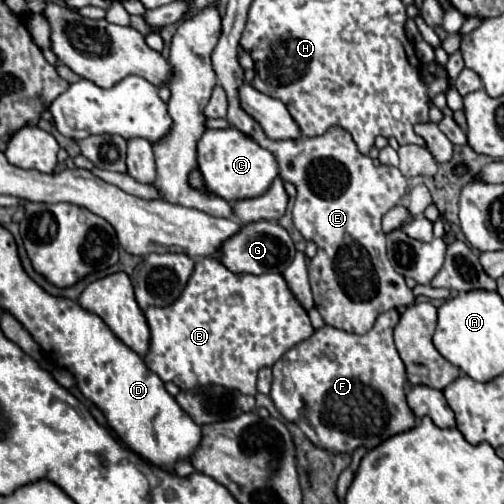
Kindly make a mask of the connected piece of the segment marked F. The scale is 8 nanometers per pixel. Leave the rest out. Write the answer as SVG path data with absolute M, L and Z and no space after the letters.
M399 310L383 312L375 320L373 328L365 334L349 334L331 326L323 326L315 330L311 338L287 350L271 366L273 382L269 396L275 408L285 420L295 422L317 448L329 450L331 454L353 454L357 448L373 450L387 438L407 432L415 426L415 416L405 400L405 364L393 344L393 328L397 326L399 318Z

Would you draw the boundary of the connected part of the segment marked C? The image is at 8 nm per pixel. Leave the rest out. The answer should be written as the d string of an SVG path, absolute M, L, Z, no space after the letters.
M235 128L207 130L197 144L197 162L209 192L213 192L219 198L225 198L227 202L261 196L279 176L279 166L275 156L271 156L271 152L255 144Z

